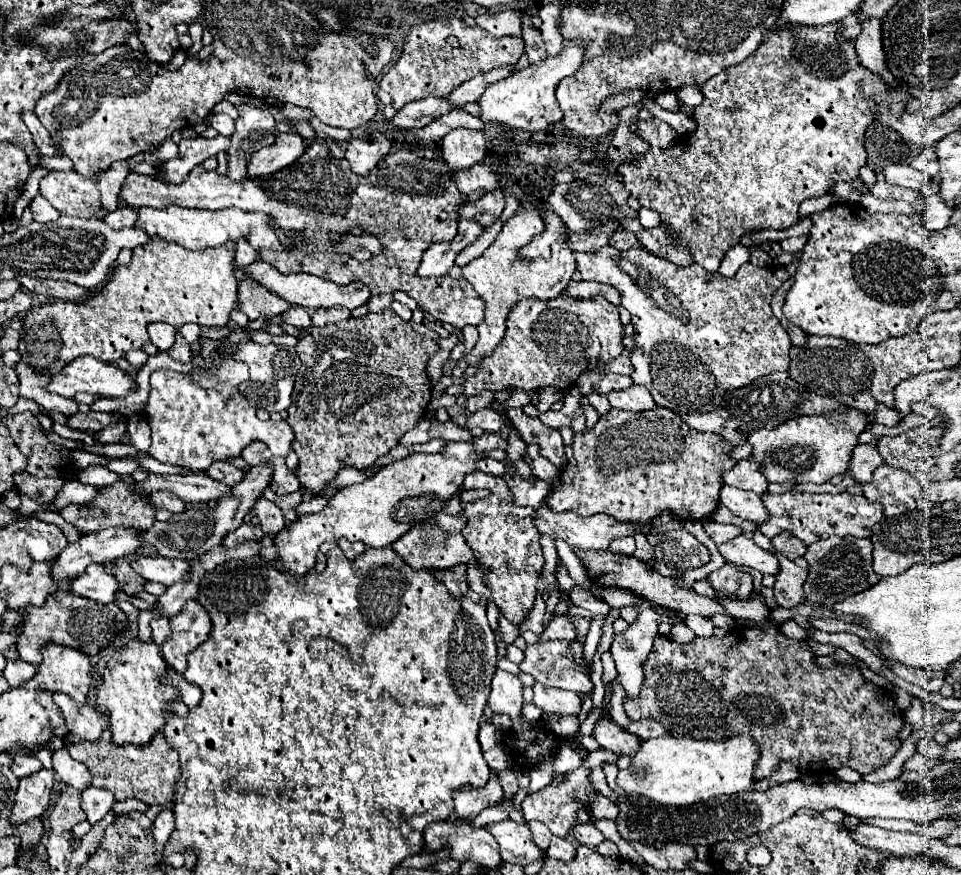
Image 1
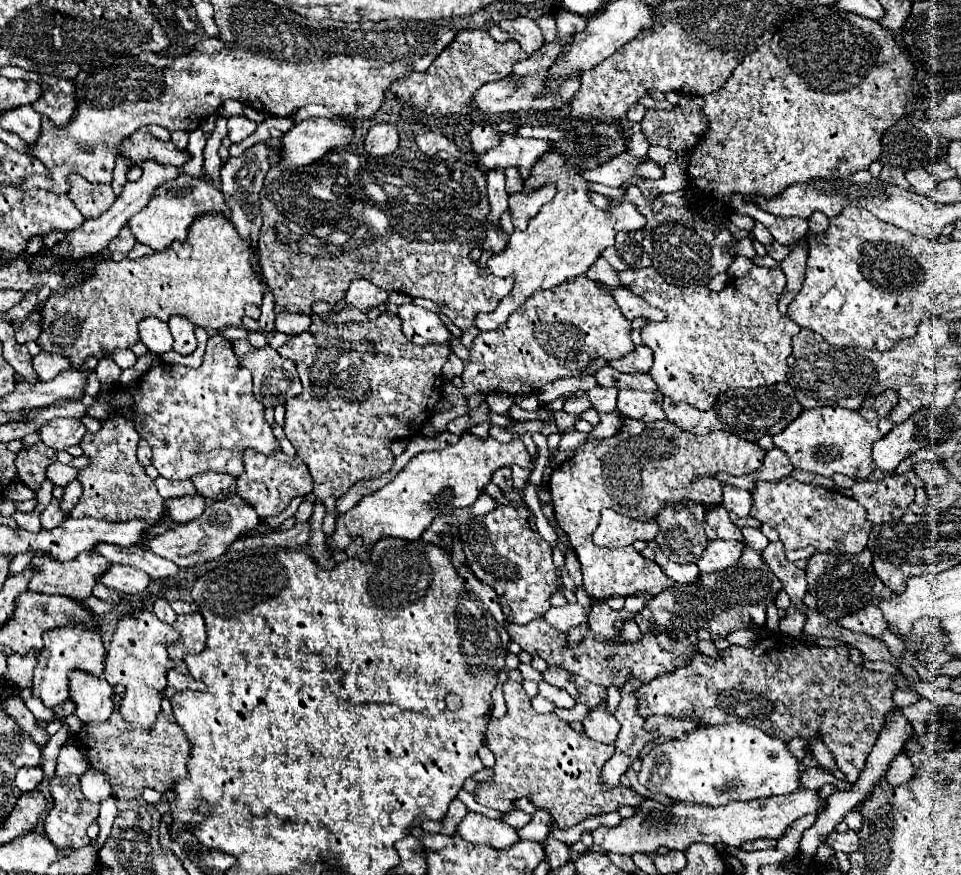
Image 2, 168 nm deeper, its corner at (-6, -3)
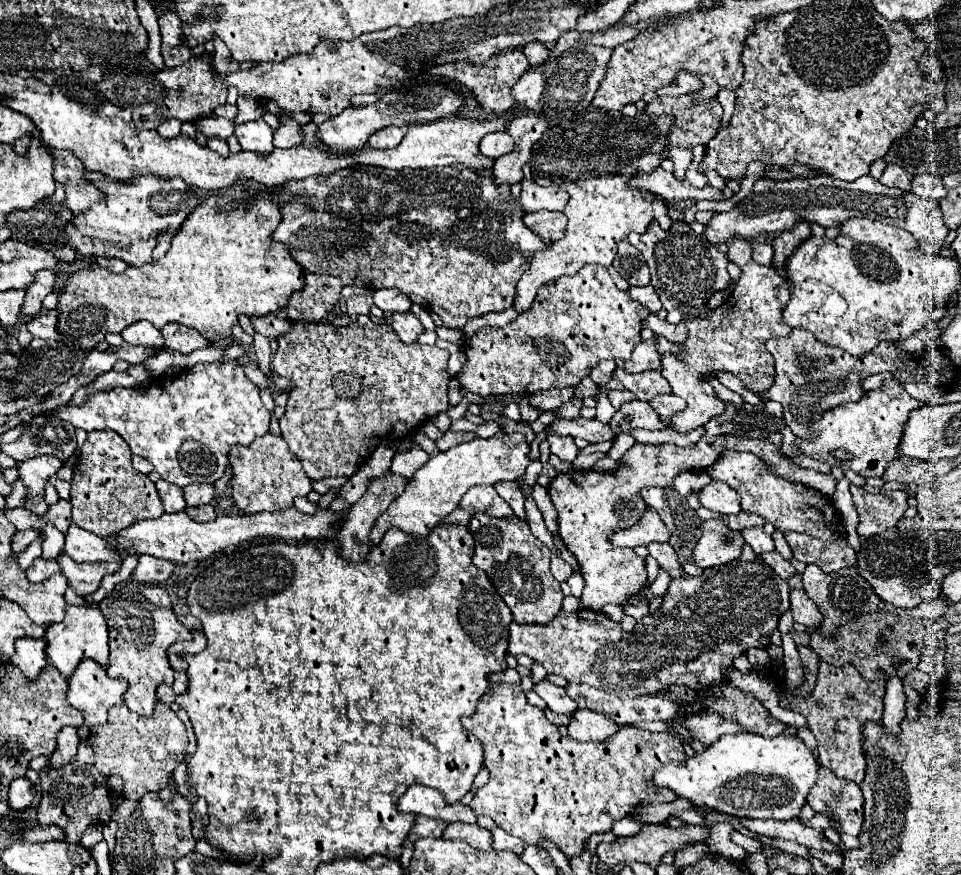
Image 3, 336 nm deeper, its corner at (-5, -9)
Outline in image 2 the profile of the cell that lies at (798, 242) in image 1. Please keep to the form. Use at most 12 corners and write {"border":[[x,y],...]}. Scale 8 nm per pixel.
{"border":[[772,242],[766,254],[776,262],[788,256],[788,246]]}

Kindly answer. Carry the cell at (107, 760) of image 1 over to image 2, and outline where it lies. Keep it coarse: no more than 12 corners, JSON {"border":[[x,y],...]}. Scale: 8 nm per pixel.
{"border":[[114,710],[74,742],[118,800],[166,792],[192,744],[162,712],[144,730]]}

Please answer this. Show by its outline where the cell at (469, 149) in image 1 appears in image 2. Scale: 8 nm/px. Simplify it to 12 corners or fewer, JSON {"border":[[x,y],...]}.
{"border":[[474,126],[470,130],[476,154],[500,144],[502,134],[492,126]]}

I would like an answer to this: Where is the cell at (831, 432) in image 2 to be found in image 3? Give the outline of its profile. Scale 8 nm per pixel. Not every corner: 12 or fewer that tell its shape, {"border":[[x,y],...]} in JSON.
{"border":[[897,380],[825,412],[809,458],[881,478],[921,404]]}

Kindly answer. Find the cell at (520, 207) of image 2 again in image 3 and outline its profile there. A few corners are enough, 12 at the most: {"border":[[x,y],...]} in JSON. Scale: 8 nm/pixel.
{"border":[[525,212],[523,222],[545,240],[559,240],[565,214]]}

